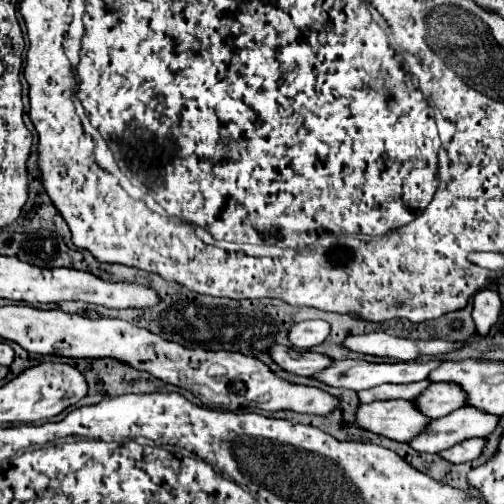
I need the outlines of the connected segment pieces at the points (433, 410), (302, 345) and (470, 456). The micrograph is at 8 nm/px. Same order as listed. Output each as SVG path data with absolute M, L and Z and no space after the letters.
M436 382L428 386L424 394L416 400L420 410L430 414L430 418L442 418L456 408L462 408L468 404L468 394L464 388L456 386L456 382Z
M306 320L290 328L290 342L300 350L310 350L322 344L330 334L330 324L326 320Z
M470 438L470 440L464 440L444 452L440 452L440 456L452 464L462 464L462 462L476 460L482 454L484 446L486 446L486 438Z

